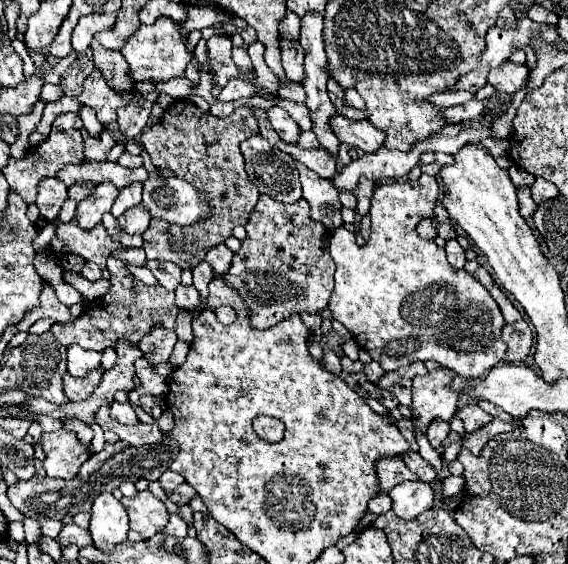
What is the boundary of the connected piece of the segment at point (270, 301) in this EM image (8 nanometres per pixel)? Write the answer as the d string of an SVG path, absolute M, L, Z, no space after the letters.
M261 195L246 223L246 233L226 273L226 281L248 301L252 327L268 329L292 313L316 313L328 305L336 269L328 251L332 231L320 221L312 221L304 199L288 205L270 195Z

